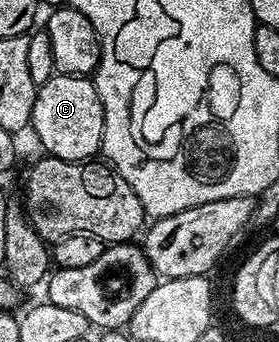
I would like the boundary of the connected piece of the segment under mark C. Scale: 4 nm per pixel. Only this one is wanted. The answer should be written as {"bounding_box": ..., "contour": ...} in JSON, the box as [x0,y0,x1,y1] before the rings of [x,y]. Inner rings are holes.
{"bounding_box":[30,75,103,162],"contour":[[[53,75],[38,85],[31,111],[30,131],[35,131],[42,150],[48,156],[56,156],[62,160],[87,162],[100,155],[103,146],[103,107],[101,98],[95,89],[94,79],[86,76]]]}

